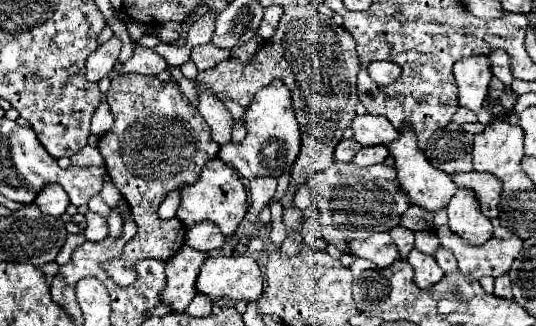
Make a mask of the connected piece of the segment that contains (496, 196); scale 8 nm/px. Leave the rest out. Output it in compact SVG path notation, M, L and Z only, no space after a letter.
M467 172L467 174L451 174L451 178L457 182L457 186L473 188L473 192L479 198L481 210L485 210L485 216L497 218L499 216L499 202L501 202L501 180L489 172Z

